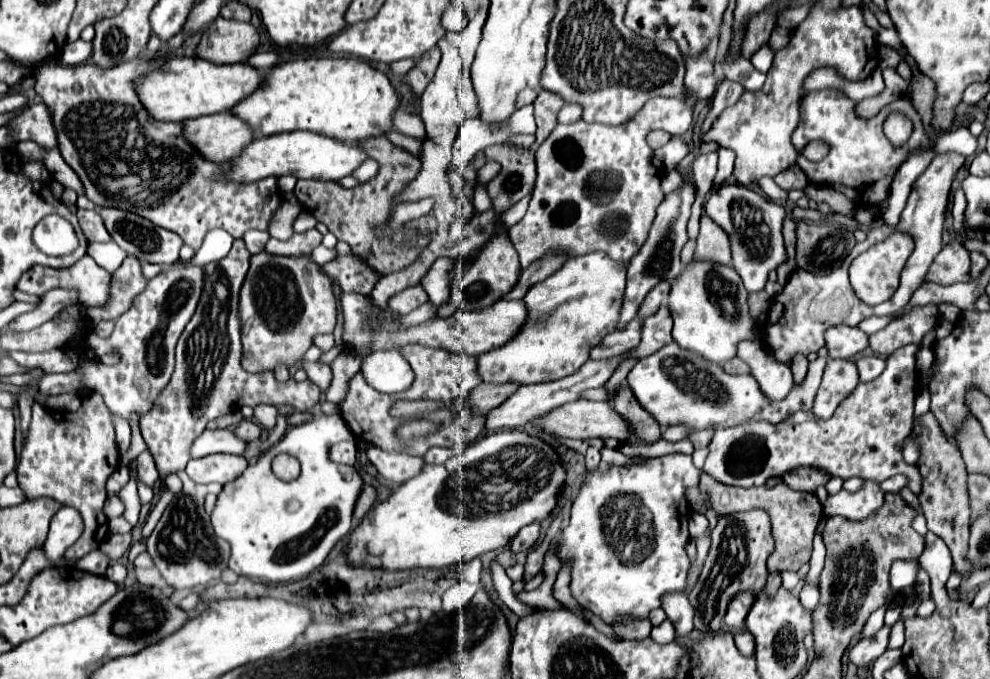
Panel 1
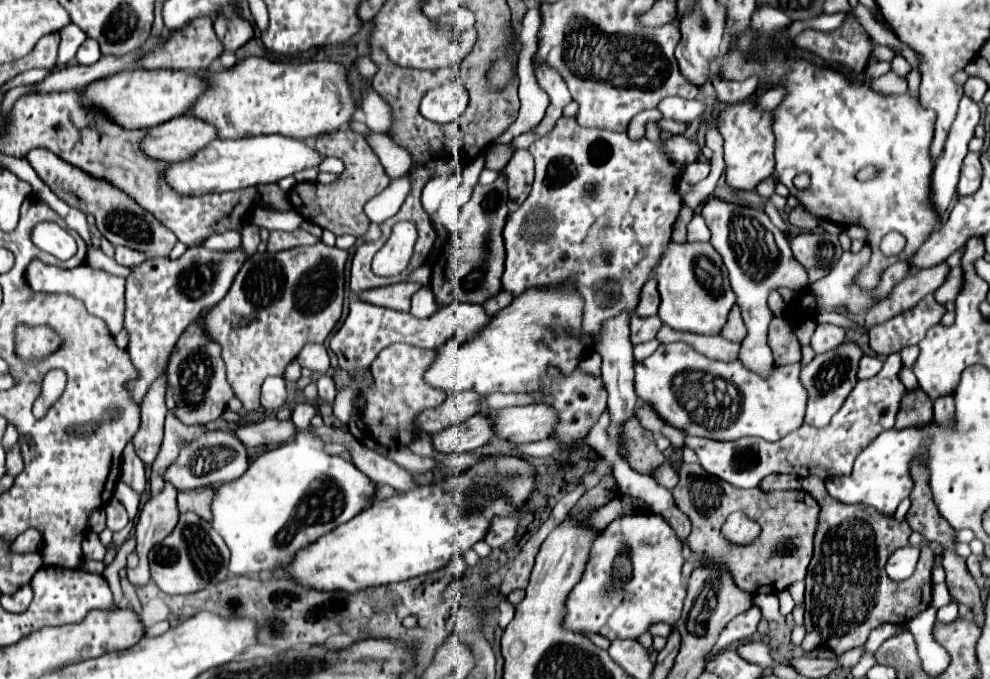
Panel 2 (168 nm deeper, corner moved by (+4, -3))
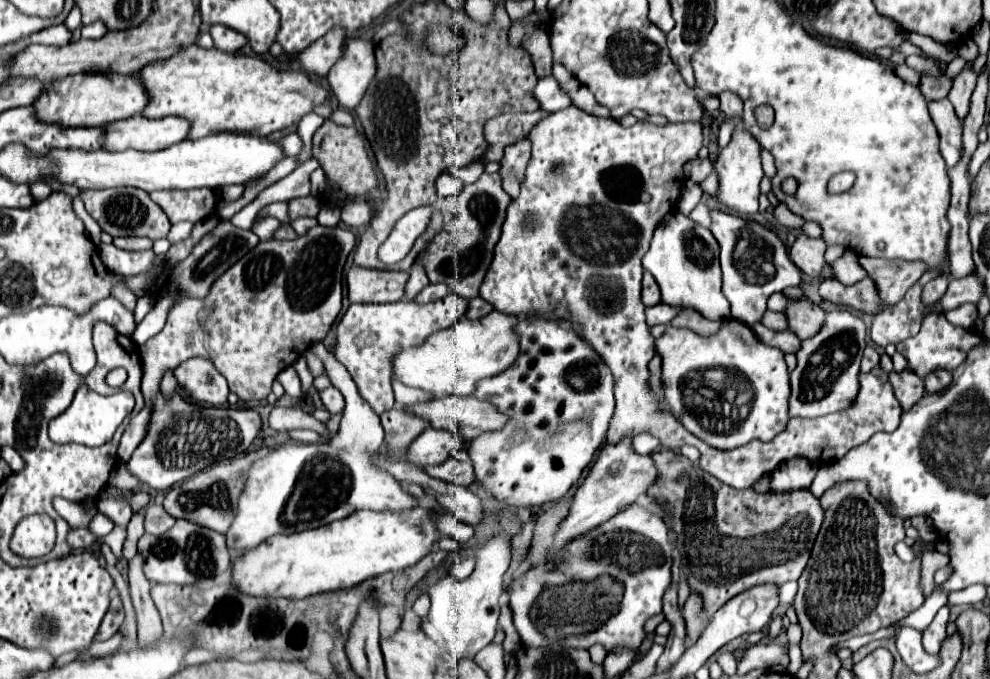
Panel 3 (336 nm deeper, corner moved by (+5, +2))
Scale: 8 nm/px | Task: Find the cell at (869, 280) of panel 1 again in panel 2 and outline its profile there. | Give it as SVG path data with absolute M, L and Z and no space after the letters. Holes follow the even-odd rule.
M747 30L729 52L711 62L711 72L719 72L723 78L737 82L757 74L761 80L781 80L787 88L785 100L773 110L773 132L777 138L775 172L811 214L843 226L857 224L869 230L867 242L873 248L871 258L875 260L875 268L869 268L869 274L863 276L875 284L857 286L871 292L879 286L881 274L897 260L913 256L939 224L929 202L933 170L929 144L933 138L935 114L925 110L911 94L875 94L869 90L867 82L855 86L853 80L833 68L817 68L805 60L787 60L783 54L775 54L771 46L759 52L757 60L745 62L745 52L753 48L753 32ZM869 164L877 166L881 172L869 182L859 182L855 178L857 172ZM801 172L811 174L811 186L795 192L793 178ZM893 230L907 238L907 246L897 256L885 256L879 250L879 242Z

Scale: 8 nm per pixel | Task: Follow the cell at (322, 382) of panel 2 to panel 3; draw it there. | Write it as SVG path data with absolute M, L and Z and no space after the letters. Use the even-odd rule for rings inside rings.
M328 387L328 389L320 391L320 397L322 397L324 407L326 407L332 415L344 411L344 397L342 397L342 393L340 393L336 387Z

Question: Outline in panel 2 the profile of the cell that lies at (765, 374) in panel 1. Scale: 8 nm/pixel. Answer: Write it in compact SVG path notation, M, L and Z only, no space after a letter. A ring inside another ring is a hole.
M711 196L701 208L701 216L705 218L707 228L711 230L713 248L721 254L727 266L731 288L737 294L737 304L741 306L741 314L747 326L747 338L741 342L739 360L745 368L753 370L755 374L761 374L763 378L769 378L769 372L773 372L775 362L771 356L771 348L767 346L767 326L773 320L767 296L771 290L781 286L791 288L795 292L805 290L805 286L809 284L805 268L793 258L789 240L777 226L773 226L765 212Z

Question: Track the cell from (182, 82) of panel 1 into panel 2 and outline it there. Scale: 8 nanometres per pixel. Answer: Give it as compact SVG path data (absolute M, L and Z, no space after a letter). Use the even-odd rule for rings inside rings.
M125 70L121 74L113 74L111 78L103 78L93 82L85 90L85 102L93 102L101 110L107 110L117 124L123 128L151 128L167 122L169 118L185 116L187 110L205 94L209 82L203 74L187 74L183 70Z

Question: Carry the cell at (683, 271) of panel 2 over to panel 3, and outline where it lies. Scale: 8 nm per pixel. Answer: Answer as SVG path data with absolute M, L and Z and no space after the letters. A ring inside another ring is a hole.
M672 211L668 217L662 217L660 225L654 229L650 249L642 257L642 267L654 275L664 303L678 305L680 309L692 307L712 321L730 317L728 299L722 295L722 271L718 263L716 239L710 229L694 223L684 213Z

